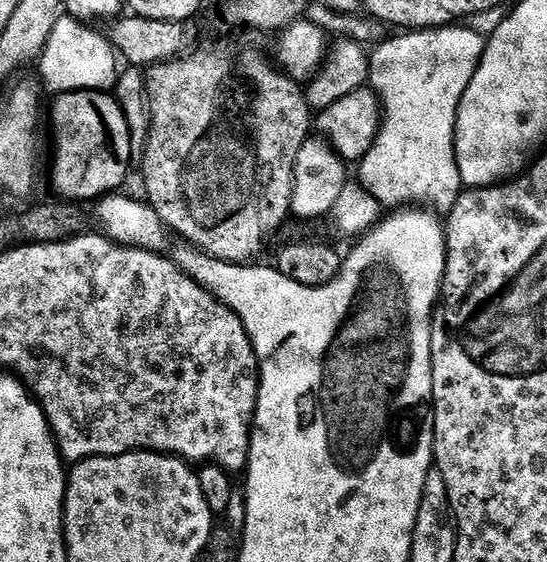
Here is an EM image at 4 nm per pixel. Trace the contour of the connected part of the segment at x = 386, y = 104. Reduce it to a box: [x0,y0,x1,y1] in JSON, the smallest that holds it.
[358,23,485,215]

